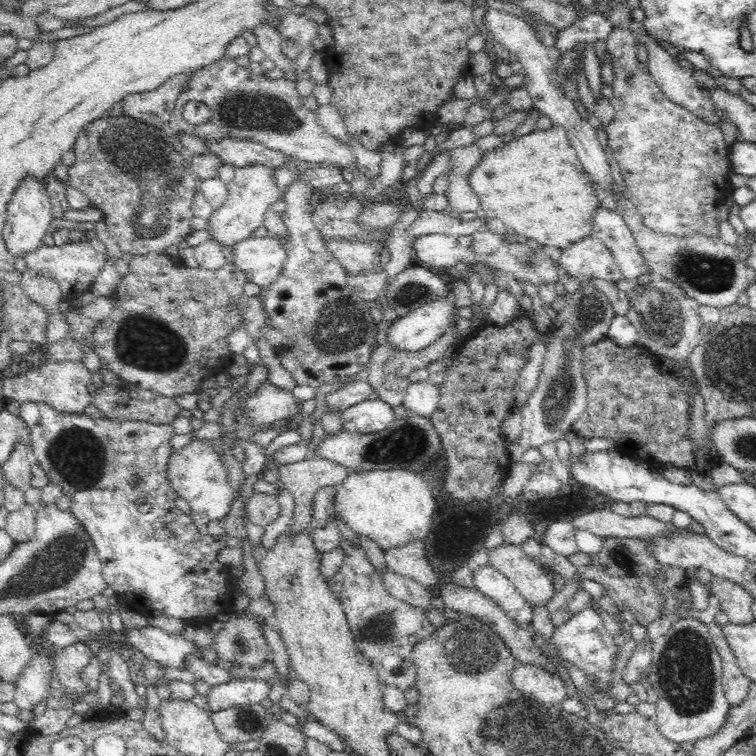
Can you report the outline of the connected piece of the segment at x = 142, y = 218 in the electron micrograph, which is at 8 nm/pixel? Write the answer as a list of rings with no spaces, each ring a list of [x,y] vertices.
[[[106,116],[100,118],[99,120],[94,120],[91,124],[88,124],[83,128],[82,132],[78,135],[76,142],[73,146],[73,151],[76,153],[75,161],[68,166],[68,184],[72,188],[76,188],[84,195],[88,196],[90,203],[95,208],[98,208],[103,212],[102,220],[106,223],[108,227],[108,232],[112,234],[112,238],[118,243],[122,252],[129,252],[129,254],[134,255],[145,255],[148,253],[158,253],[164,254],[168,246],[172,244],[177,245],[182,239],[185,239],[193,230],[192,230],[192,199],[194,198],[197,192],[198,180],[194,177],[192,172],[192,159],[193,154],[184,147],[182,143],[178,140],[176,134],[171,133],[169,130],[161,130],[156,127],[148,126],[142,124],[130,116]]]

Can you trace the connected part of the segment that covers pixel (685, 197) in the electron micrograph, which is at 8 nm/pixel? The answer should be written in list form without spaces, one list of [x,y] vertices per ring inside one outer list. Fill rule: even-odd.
[[[614,27],[605,39],[614,72],[611,103],[615,108],[614,118],[605,127],[605,132],[624,179],[627,195],[638,210],[643,225],[656,232],[672,236],[701,234],[720,238],[716,214],[730,192],[734,191],[728,181],[728,174],[733,172],[728,157],[729,146],[718,126],[707,124],[662,93],[658,83],[652,78],[647,63],[638,60],[638,41],[632,31],[618,27]]]

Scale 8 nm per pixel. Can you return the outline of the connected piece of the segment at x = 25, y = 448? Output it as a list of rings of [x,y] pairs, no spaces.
[[[16,442],[8,461],[1,466],[6,482],[24,492],[28,490],[31,486],[31,468],[34,463],[31,444]]]

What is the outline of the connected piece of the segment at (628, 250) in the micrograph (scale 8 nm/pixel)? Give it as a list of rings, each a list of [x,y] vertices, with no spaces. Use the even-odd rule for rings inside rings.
[[[602,205],[596,207],[593,212],[592,234],[600,238],[612,251],[622,269],[623,278],[636,278],[641,274],[648,274],[645,259],[621,213]]]

